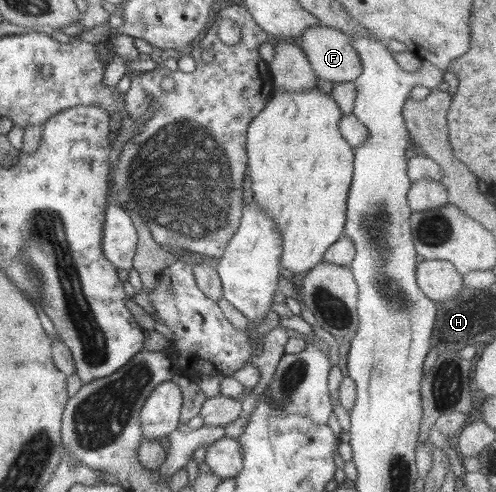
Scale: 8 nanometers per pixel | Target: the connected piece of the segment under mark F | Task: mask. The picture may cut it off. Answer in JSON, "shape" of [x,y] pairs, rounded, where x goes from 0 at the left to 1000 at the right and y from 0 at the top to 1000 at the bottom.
{"shape":[[[649,49],[619,55],[601,83],[639,157],[669,169],[712,167],[732,142],[730,126],[700,69]]]}

